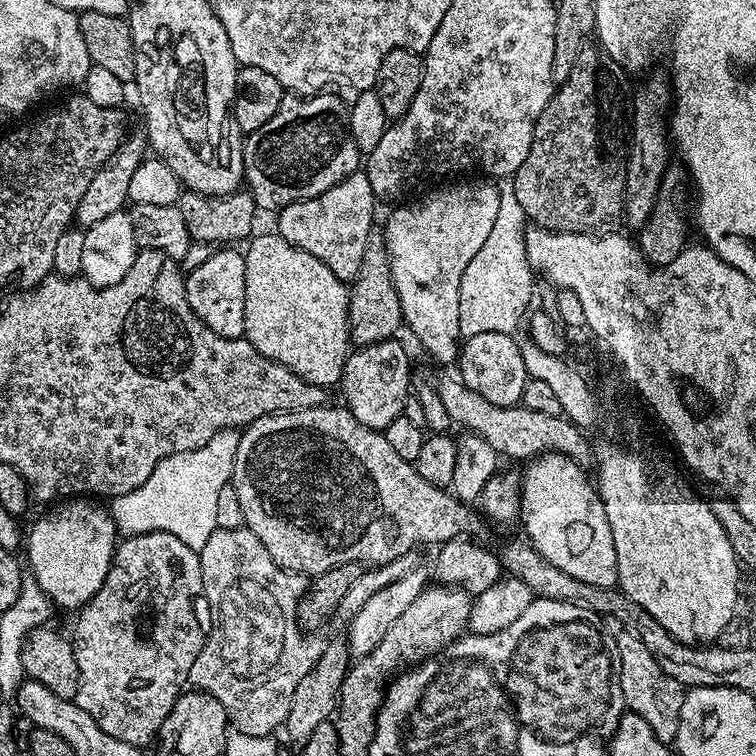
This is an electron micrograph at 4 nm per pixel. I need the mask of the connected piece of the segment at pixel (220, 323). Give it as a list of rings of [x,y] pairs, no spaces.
[[[224,246],[216,250],[212,257],[202,262],[198,270],[187,273],[184,285],[190,306],[214,330],[226,338],[241,338],[246,322],[246,262],[243,251]]]

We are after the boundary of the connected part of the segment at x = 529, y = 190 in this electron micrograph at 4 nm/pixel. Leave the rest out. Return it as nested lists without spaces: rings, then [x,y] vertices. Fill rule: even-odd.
[[[585,46],[578,54],[578,62],[574,62],[574,70],[570,70],[570,78],[562,82],[553,91],[546,110],[538,118],[534,126],[534,134],[530,142],[530,154],[526,154],[526,162],[518,166],[516,175],[511,177],[514,194],[518,194],[525,217],[537,228],[549,228],[552,232],[577,232],[578,234],[604,234],[617,223],[621,223],[624,214],[624,191],[626,190],[626,145],[632,134],[632,106],[630,103],[630,88],[626,69],[618,61],[610,58],[610,54],[599,46]]]

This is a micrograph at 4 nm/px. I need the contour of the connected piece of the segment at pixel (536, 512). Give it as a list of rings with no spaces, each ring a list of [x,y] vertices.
[[[545,452],[543,456],[537,456],[527,465],[528,469],[523,469],[522,483],[520,485],[520,510],[518,519],[524,523],[523,535],[539,550],[542,558],[550,562],[550,566],[558,566],[558,570],[563,570],[565,574],[570,574],[570,578],[577,578],[578,582],[590,582],[590,586],[613,587],[616,584],[616,555],[614,554],[614,534],[610,534],[610,522],[606,522],[606,510],[600,501],[600,494],[596,490],[596,485],[584,473],[585,469],[576,464],[569,456],[563,456],[561,452]]]

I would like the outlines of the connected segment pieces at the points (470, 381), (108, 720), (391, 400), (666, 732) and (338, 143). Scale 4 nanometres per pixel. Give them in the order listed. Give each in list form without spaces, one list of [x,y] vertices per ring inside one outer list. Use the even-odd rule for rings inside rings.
[[[474,334],[463,341],[459,349],[459,379],[474,394],[482,394],[486,402],[503,408],[517,407],[523,401],[524,387],[529,382],[526,362],[522,362],[522,350],[517,337],[512,334]]]
[[[147,532],[117,543],[106,582],[102,582],[98,594],[79,609],[74,635],[80,675],[76,705],[86,710],[110,738],[148,746],[159,737],[162,722],[166,722],[174,702],[185,691],[194,658],[204,649],[206,632],[203,627],[200,629],[200,620],[196,617],[196,600],[198,604],[203,591],[200,554],[190,550],[186,542],[174,538],[174,534]]]
[[[393,338],[357,347],[349,351],[344,364],[343,403],[355,420],[367,428],[382,430],[390,426],[394,418],[404,415],[404,404],[408,401],[413,380],[408,373],[408,352],[398,341]]]
[[[621,631],[619,635],[615,637],[616,659],[620,661],[620,685],[625,709],[644,718],[656,737],[662,743],[671,745],[678,734],[678,722],[686,689],[677,680],[670,678],[670,674],[666,674],[662,666],[658,666],[658,662],[654,662],[650,650],[642,646],[637,636],[626,631]]]
[[[331,92],[310,96],[285,94],[278,106],[278,114],[274,114],[266,126],[258,126],[258,130],[243,137],[244,179],[257,209],[264,211],[265,208],[271,214],[279,213],[281,208],[290,206],[290,202],[314,198],[357,172],[362,164],[362,154],[348,129],[348,110],[349,105]]]

